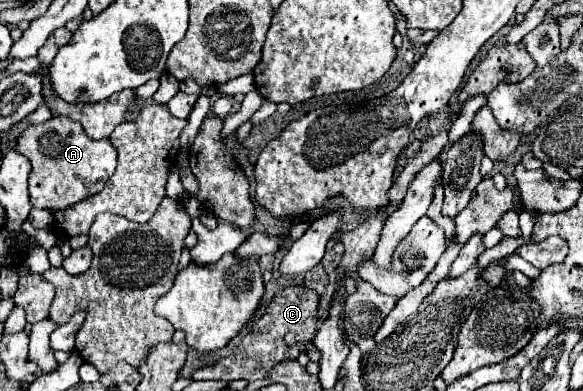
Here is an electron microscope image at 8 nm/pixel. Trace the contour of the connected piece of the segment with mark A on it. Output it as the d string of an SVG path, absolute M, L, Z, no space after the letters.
M54 116L44 124L28 126L16 140L16 150L32 164L30 202L44 210L64 210L100 192L116 168L116 150L110 140L88 138L82 124L68 116Z

